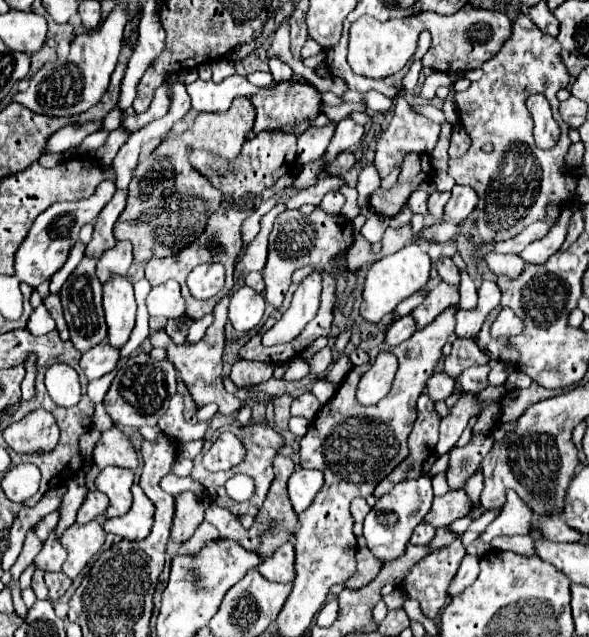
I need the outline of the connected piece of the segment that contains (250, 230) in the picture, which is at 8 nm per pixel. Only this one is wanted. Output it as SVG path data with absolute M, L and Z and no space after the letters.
M279 190L273 195L268 201L263 201L257 211L252 214L245 222L243 223L241 233L242 233L242 238L243 238L243 247L239 252L238 257L235 260L234 266L236 266L239 261L242 259L246 252L246 248L249 242L251 242L255 236L258 234L260 230L260 219L268 212L270 211L273 207L276 205L276 199L282 194L282 191L284 190Z

